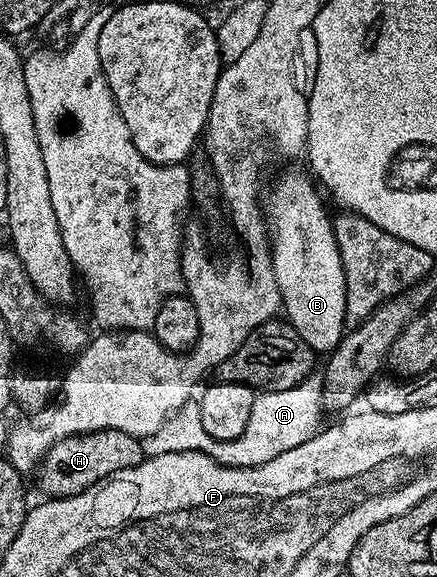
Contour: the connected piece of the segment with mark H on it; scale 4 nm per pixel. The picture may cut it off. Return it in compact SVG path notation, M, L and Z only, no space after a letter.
M98 431L82 433L79 437L67 437L58 442L38 466L40 489L49 498L73 497L90 487L107 481L118 471L128 467L138 467L145 459L144 447L139 437L126 435L126 431Z

